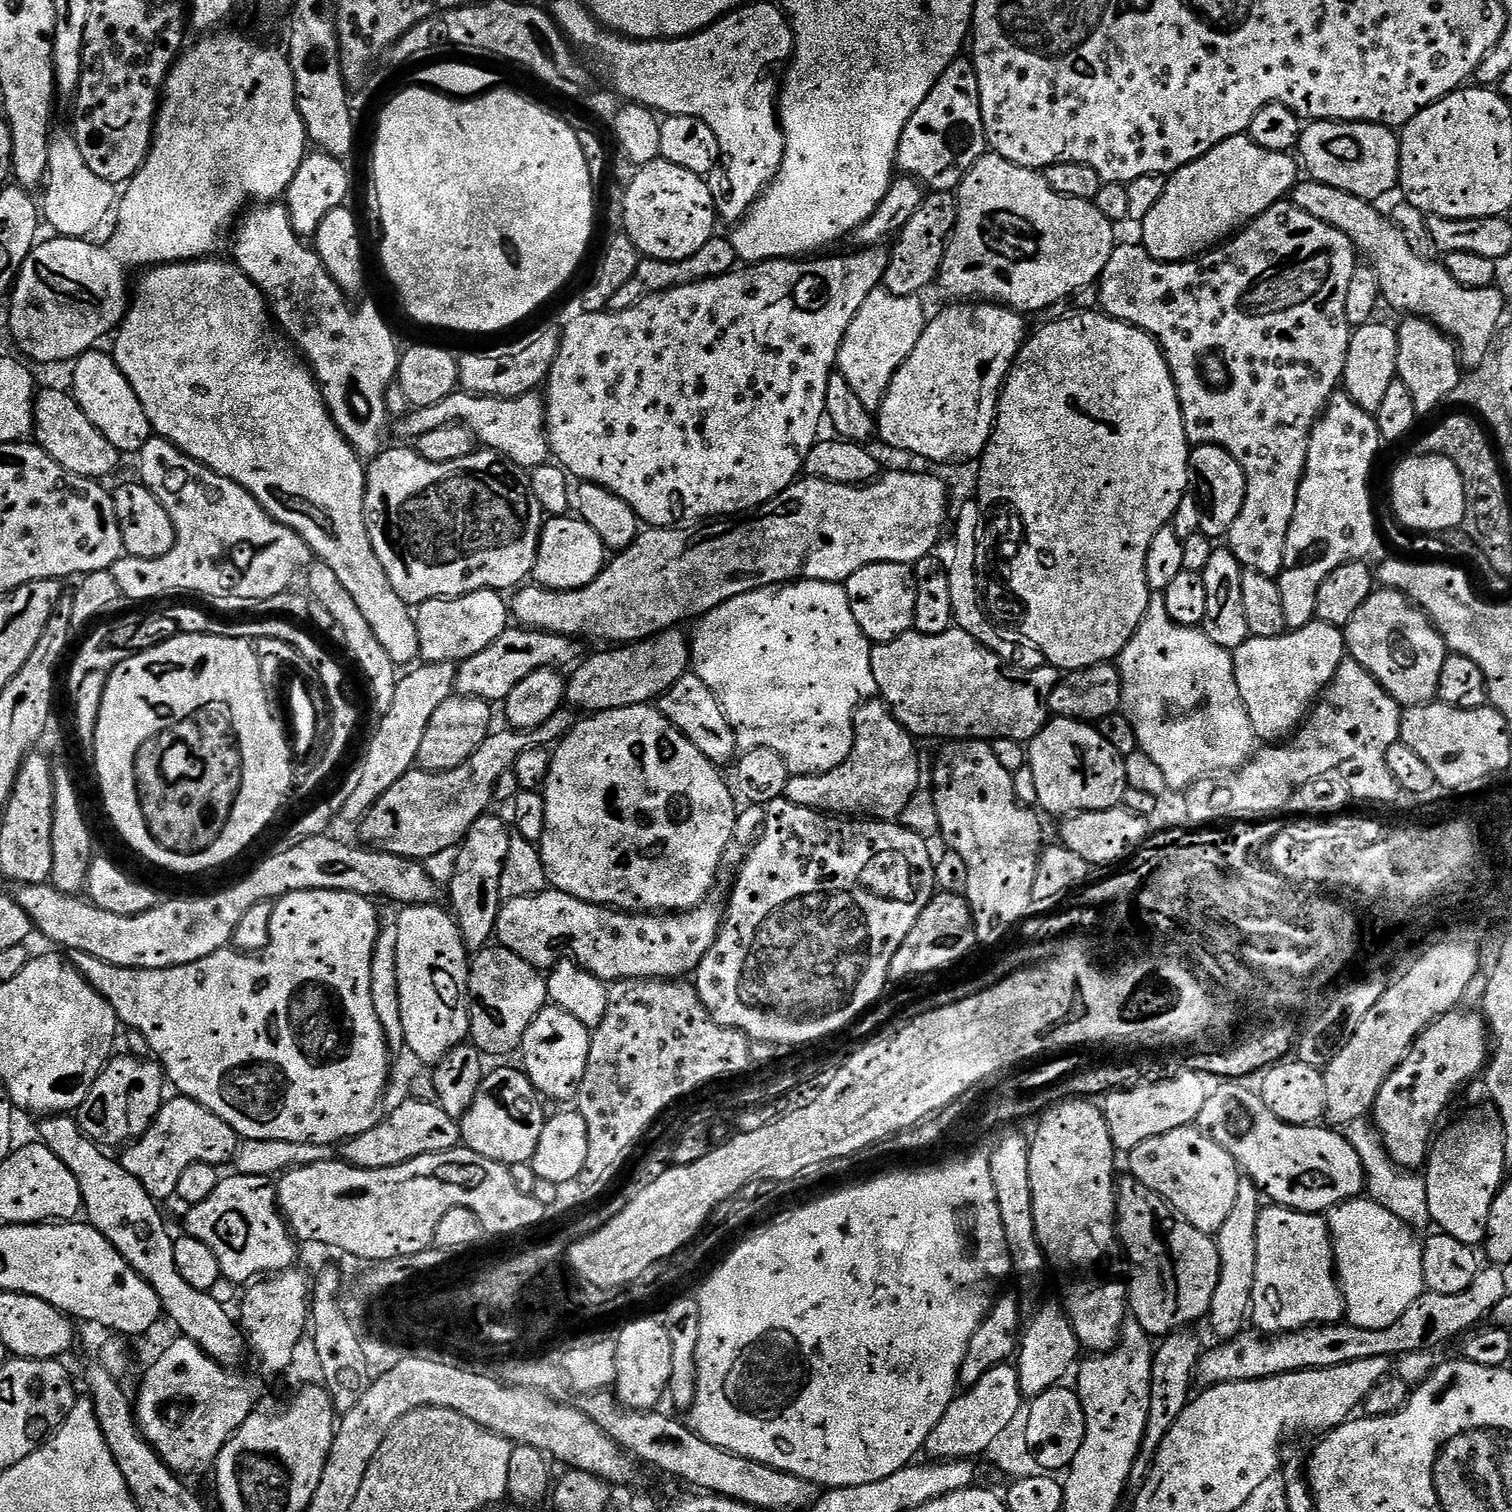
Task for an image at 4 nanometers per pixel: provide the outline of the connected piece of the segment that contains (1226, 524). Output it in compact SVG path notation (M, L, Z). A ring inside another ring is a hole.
M1197 444L1188 453L1188 466L1190 469L1190 484L1200 507L1200 531L1216 542L1227 537L1228 531L1234 526L1234 518L1242 514L1242 502L1246 502L1246 474L1242 466L1228 451L1217 444Z

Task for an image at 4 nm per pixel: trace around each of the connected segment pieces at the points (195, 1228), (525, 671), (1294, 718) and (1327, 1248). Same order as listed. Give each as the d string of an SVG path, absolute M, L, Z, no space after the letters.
M231 1175L220 1179L218 1186L214 1186L214 1194L210 1194L206 1202L198 1202L187 1209L188 1217L184 1220L188 1227L185 1228L187 1235L206 1242L206 1246L214 1250L220 1263L221 1277L232 1284L247 1285L257 1278L268 1278L273 1274L289 1271L295 1265L292 1263L296 1260L298 1241L292 1235L292 1229L280 1210L280 1201L276 1198L276 1184L267 1176Z
M509 626L502 635L494 638L494 642L490 642L490 646L486 646L486 650L482 650L482 654L474 654L474 658L460 661L456 669L455 695L477 696L480 700L503 702L507 700L510 690L514 690L514 686L522 682L522 678L530 678L534 670L559 669L560 664L571 665L577 659L576 644L577 641L570 636L539 632L536 628Z
M1313 620L1312 623L1302 626L1301 628L1293 628L1278 638L1258 638L1253 636L1246 642L1242 642L1242 646L1238 646L1232 652L1232 669L1234 670L1234 678L1238 682L1238 694L1242 694L1242 702L1248 711L1248 717L1252 723L1252 729L1255 730L1257 737L1264 742L1284 742L1295 733L1296 729L1304 723L1310 709L1320 699L1325 688L1331 684L1334 674L1338 670L1340 663L1346 658L1346 645L1344 642L1344 634L1341 629L1336 628L1332 624L1327 624L1321 620Z
M1279 1206L1261 1207L1258 1218L1258 1267L1250 1320L1260 1334L1299 1332L1301 1328L1338 1324L1345 1319L1344 1291L1336 1278L1328 1222L1315 1212L1296 1212Z

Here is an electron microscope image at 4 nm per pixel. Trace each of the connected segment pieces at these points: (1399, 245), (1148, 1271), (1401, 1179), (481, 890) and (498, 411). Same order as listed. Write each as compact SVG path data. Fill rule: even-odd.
M1311 178L1301 179L1297 183L1290 193L1290 200L1303 212L1342 230L1342 234L1349 236L1363 255L1365 252L1372 256L1370 262L1376 269L1380 290L1387 303L1389 300L1398 311L1408 312L1404 314L1431 320L1445 336L1454 341L1461 357L1473 356L1473 361L1479 362L1489 355L1498 336L1496 319L1504 312L1504 296L1499 292L1499 287L1467 288L1459 284L1443 263L1435 264L1419 256L1408 245L1403 230L1395 228L1371 200L1363 200L1346 190L1326 186Z
M1131 1174L1121 1175L1116 1186L1116 1230L1119 1247L1128 1255L1128 1272L1132 1275L1126 1280L1131 1319L1142 1325L1152 1338L1163 1338L1170 1332L1187 1329L1195 1320L1203 1321L1220 1273L1215 1239L1209 1233L1194 1230L1157 1192L1142 1186Z
M1358 1119L1345 1125L1344 1133L1347 1140L1358 1151L1358 1156L1362 1159L1364 1172L1365 1191L1367 1197L1384 1206L1386 1210L1401 1218L1413 1229L1429 1227L1431 1220L1429 1218L1429 1199L1426 1198L1426 1186L1421 1175L1405 1172L1397 1168L1392 1163L1380 1143L1379 1137L1372 1131L1371 1125L1365 1119Z
M492 815L480 816L478 822L470 826L470 830L460 841L458 866L454 870L454 878L446 885L446 892L452 899L451 915L460 928L464 947L469 950L483 949L493 939L502 903L500 898L502 870L512 845L513 833L506 820L504 825L502 817Z
M457 390L442 398L442 402L434 402L434 406L415 409L406 420L409 437L415 438L427 431L447 424L465 424L475 434L477 441L483 447L501 452L508 460L513 460L518 467L531 470L539 464L549 463L550 449L548 446L548 427L546 426L546 410L544 397L536 392L527 392L521 396L475 396L472 392Z

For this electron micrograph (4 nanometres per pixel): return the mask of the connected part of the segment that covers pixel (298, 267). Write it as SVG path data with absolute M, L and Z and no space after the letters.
M264 202L253 207L239 221L235 236L236 267L242 269L258 285L275 323L310 365L324 396L324 404L332 415L332 421L339 426L345 440L362 458L379 456L386 444L384 427L390 423L384 395L387 387L396 380L396 371L400 369L401 349L396 348L396 336L392 333L391 326L372 304L364 304L361 308L351 308L348 305L349 297L340 289L338 282L334 282L315 247L308 245L307 248L304 245L307 243L294 230L288 217L288 209L283 203Z

